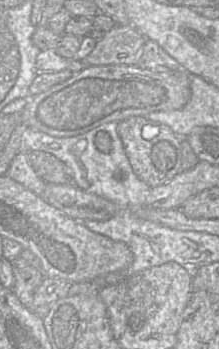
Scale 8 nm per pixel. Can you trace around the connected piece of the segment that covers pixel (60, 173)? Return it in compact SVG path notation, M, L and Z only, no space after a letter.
M40 151L26 152L29 164L47 184L74 184L73 171L54 155Z

